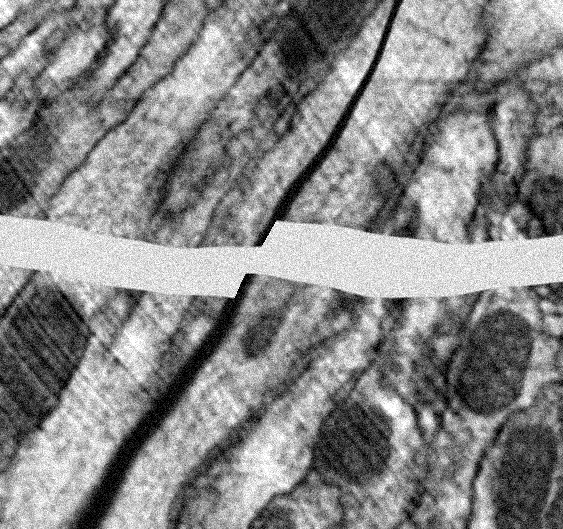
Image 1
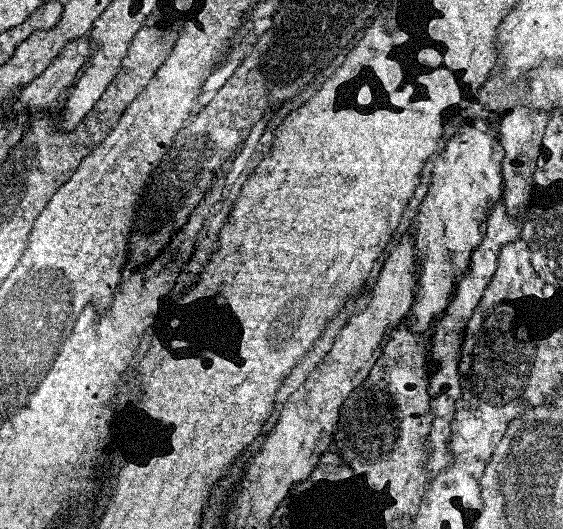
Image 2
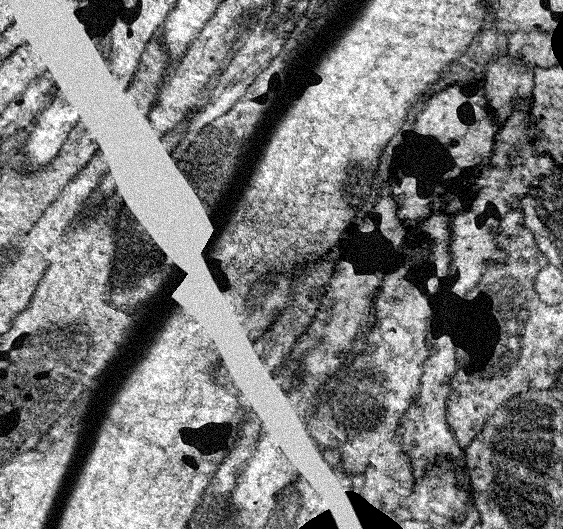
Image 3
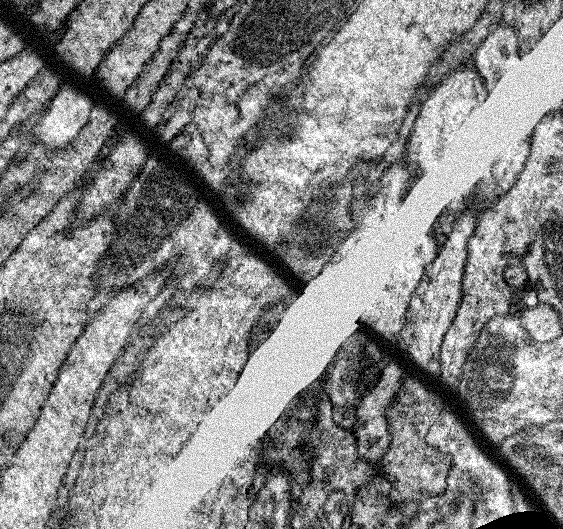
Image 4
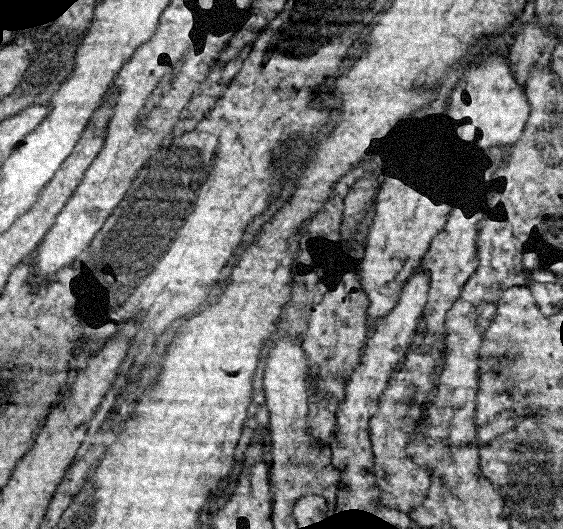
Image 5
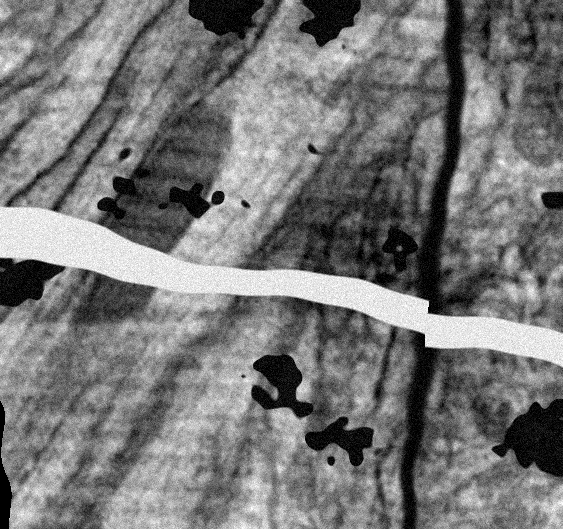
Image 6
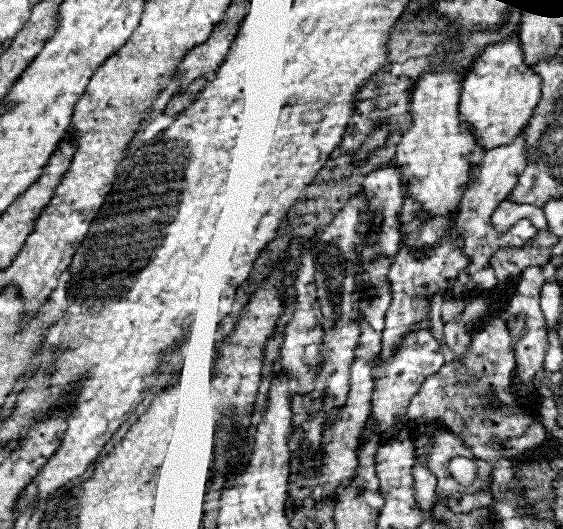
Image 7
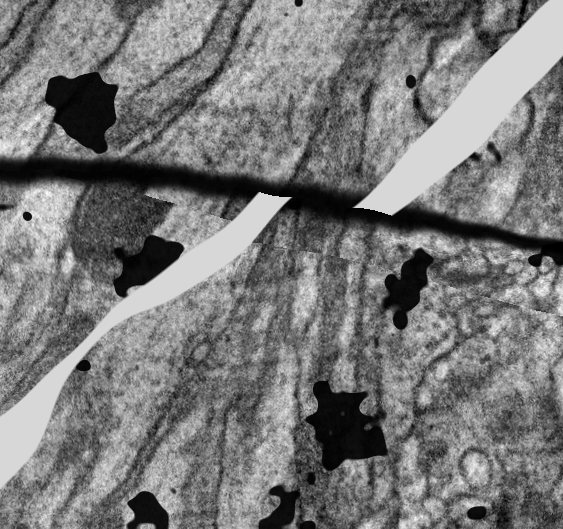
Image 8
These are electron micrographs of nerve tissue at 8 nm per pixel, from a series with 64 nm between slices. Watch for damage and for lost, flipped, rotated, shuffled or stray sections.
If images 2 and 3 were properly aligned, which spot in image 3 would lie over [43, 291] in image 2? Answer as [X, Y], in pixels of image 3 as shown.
[66, 331]

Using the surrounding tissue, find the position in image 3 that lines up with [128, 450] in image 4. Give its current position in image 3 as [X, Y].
[99, 461]

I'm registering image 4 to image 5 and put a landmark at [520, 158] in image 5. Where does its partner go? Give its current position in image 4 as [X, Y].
[523, 176]

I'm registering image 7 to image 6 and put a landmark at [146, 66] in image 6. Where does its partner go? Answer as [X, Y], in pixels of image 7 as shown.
[108, 93]

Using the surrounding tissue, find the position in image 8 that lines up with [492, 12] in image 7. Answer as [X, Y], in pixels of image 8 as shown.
[449, 3]

